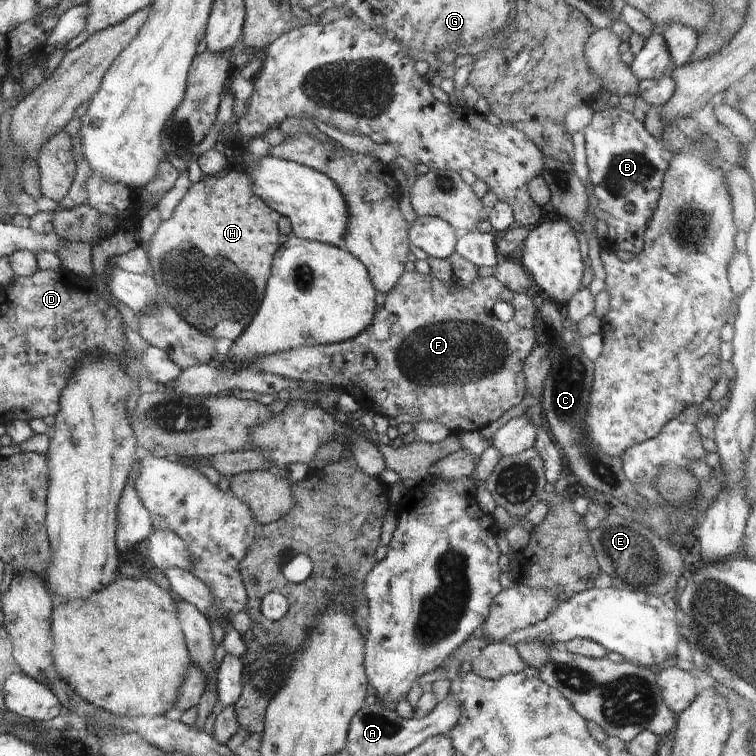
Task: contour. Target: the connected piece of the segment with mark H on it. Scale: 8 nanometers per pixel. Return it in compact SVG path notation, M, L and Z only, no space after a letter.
M246 172L203 175L199 182L192 183L171 217L160 223L146 248L159 296L190 326L198 328L206 336L235 341L248 328L264 298L274 254L281 245L280 217L252 192L251 180Z

